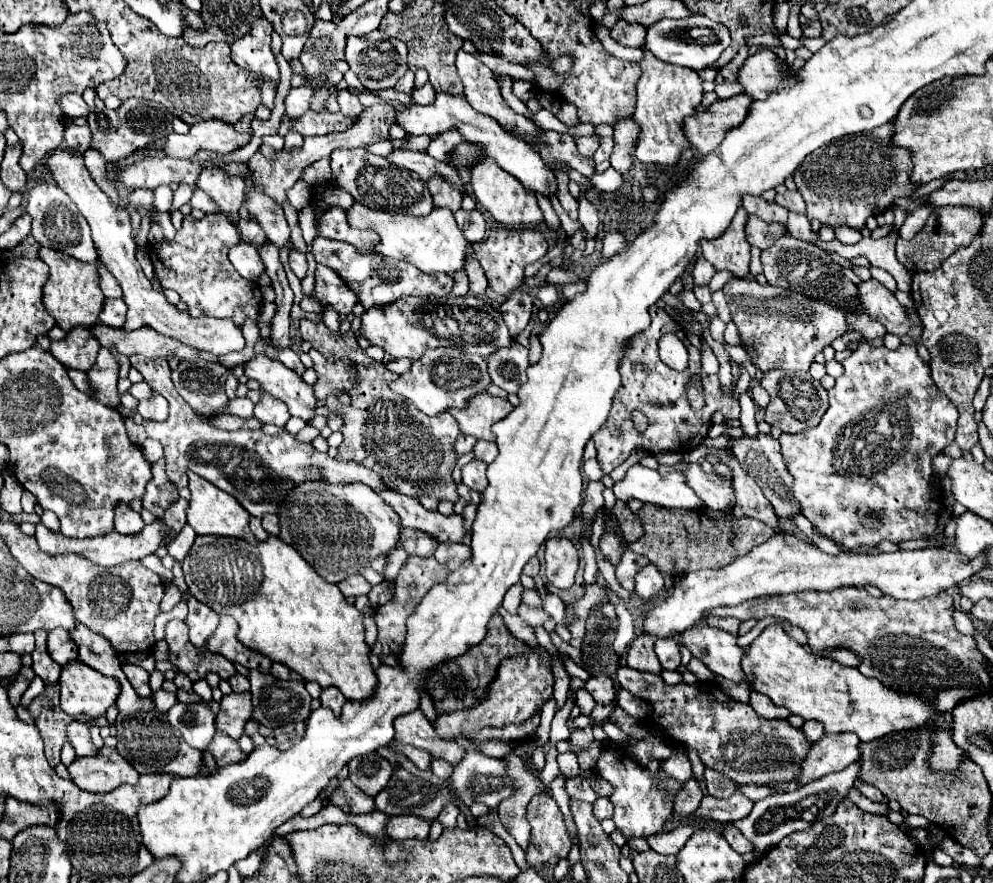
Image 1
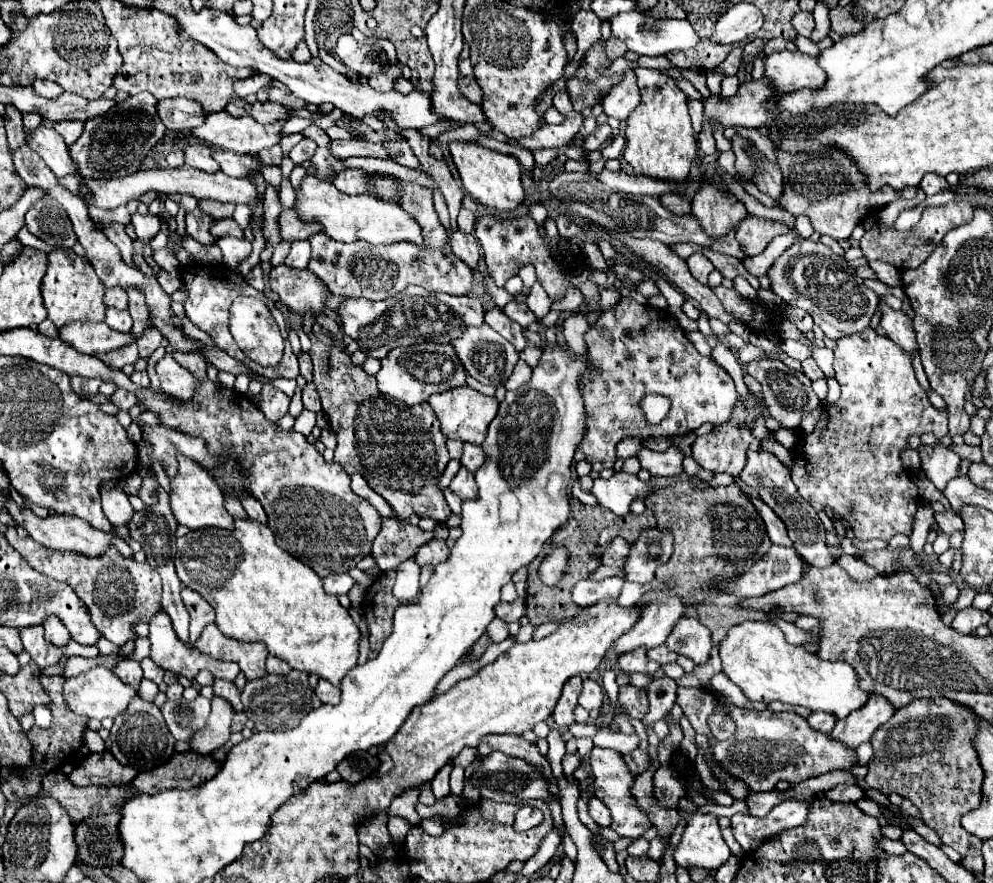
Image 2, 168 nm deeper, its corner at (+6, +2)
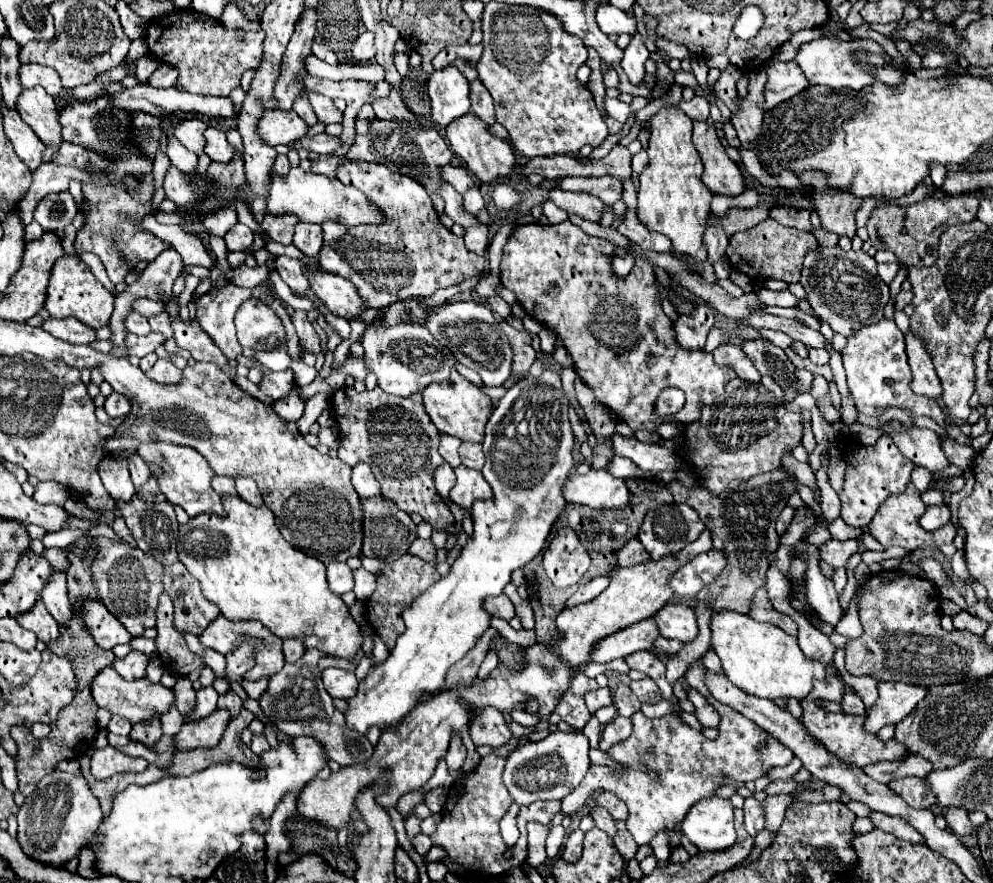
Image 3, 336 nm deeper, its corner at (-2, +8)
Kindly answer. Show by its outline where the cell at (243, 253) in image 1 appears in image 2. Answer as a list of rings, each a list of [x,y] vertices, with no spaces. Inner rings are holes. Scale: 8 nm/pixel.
[[[221,237],[217,245],[223,251],[223,263],[231,269],[237,269],[249,255],[251,255],[251,243],[247,239],[233,239],[233,237]]]

